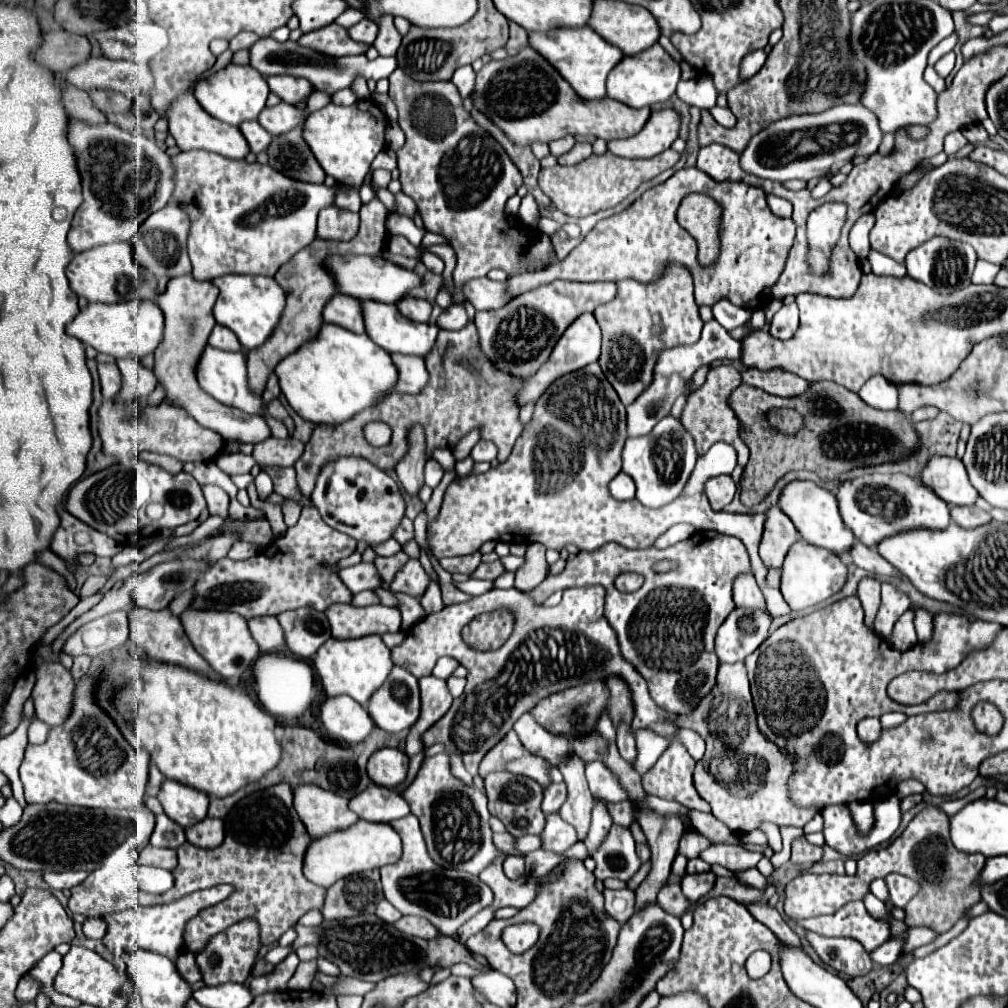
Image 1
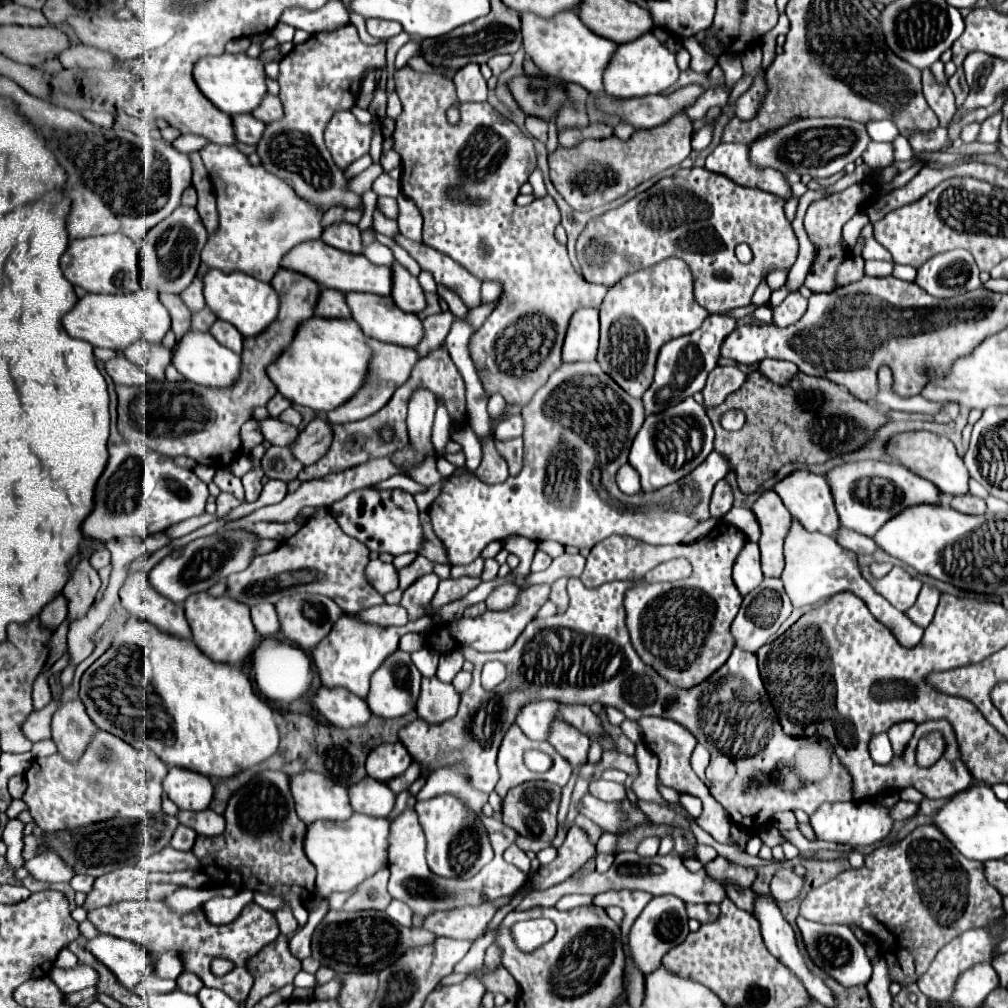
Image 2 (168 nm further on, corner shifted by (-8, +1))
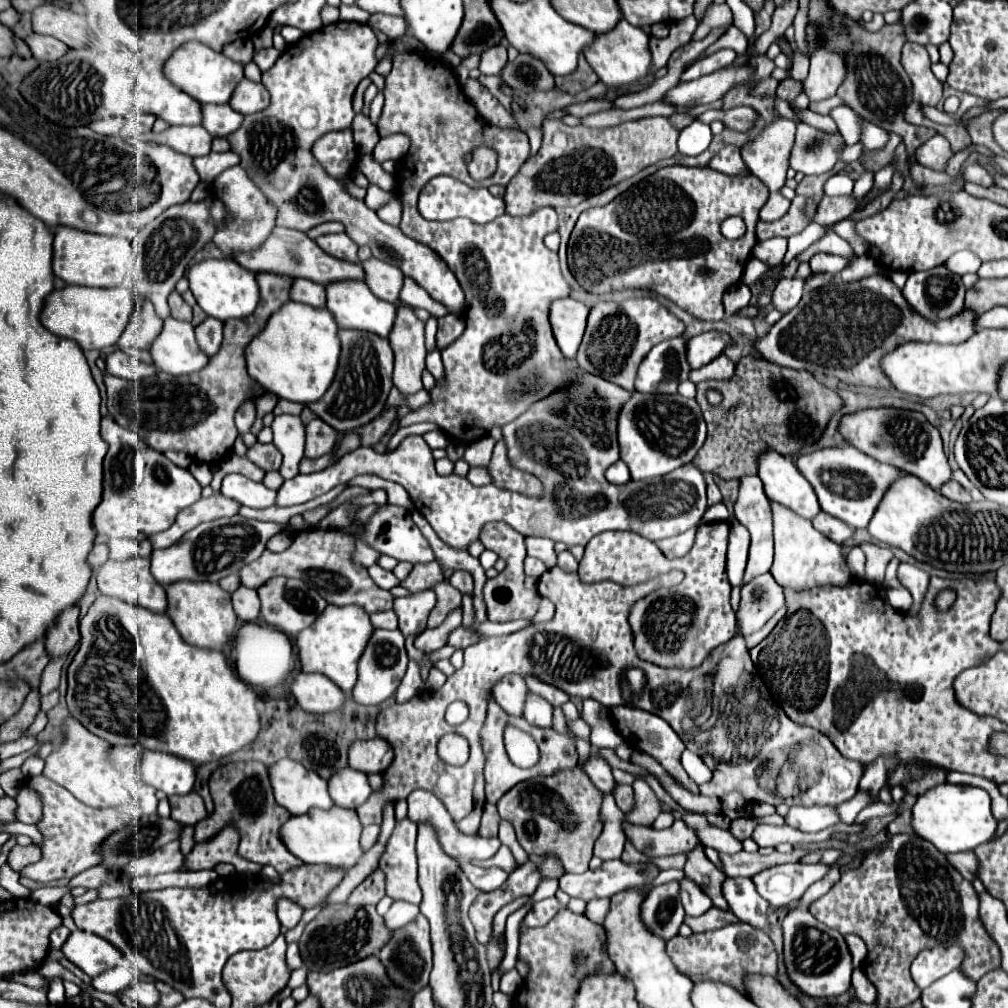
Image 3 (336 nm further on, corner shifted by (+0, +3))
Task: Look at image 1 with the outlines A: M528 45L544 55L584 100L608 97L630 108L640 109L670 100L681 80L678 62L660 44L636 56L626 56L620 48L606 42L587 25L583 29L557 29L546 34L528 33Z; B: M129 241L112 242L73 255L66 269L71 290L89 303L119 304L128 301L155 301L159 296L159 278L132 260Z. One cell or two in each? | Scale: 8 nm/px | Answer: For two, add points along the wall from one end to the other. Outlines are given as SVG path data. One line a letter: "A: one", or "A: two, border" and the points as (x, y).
A: two, border (624, 54), (623, 58), (607, 75), (607, 96)
B: one

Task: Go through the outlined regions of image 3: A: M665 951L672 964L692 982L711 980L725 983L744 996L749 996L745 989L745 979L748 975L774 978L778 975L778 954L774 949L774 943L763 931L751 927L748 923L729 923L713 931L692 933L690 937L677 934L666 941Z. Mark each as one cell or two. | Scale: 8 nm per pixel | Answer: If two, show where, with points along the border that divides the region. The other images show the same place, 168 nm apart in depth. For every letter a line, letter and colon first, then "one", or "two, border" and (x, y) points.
A: one

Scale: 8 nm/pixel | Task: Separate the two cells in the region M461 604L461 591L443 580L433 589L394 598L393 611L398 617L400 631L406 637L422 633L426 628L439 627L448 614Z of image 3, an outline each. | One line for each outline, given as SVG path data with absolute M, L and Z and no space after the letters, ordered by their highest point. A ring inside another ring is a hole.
M447 580L436 583L433 591L436 594L436 603L429 613L427 628L436 628L442 625L448 614L462 604L461 591L455 589Z
M433 589L409 592L409 595L394 598L393 611L405 637L422 633L427 628L428 616L435 603L436 594Z

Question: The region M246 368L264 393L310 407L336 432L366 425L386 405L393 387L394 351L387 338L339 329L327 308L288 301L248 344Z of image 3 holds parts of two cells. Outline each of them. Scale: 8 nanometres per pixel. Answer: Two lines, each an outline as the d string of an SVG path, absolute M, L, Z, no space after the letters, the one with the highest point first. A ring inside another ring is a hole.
M288 301L248 344L245 352L248 373L263 387L264 393L308 406L332 386L341 355L338 334L338 325L327 308Z
M339 329L338 338L341 355L332 386L308 407L336 432L342 432L366 425L383 411L393 387L394 351L387 338L366 331Z

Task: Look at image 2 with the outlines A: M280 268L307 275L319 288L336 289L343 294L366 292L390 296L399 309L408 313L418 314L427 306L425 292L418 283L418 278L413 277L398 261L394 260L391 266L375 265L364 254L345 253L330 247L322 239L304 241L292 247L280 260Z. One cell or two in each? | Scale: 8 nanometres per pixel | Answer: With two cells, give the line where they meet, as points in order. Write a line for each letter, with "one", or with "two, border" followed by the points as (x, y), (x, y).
A: two, border (390, 266), (391, 281), (390, 295)

